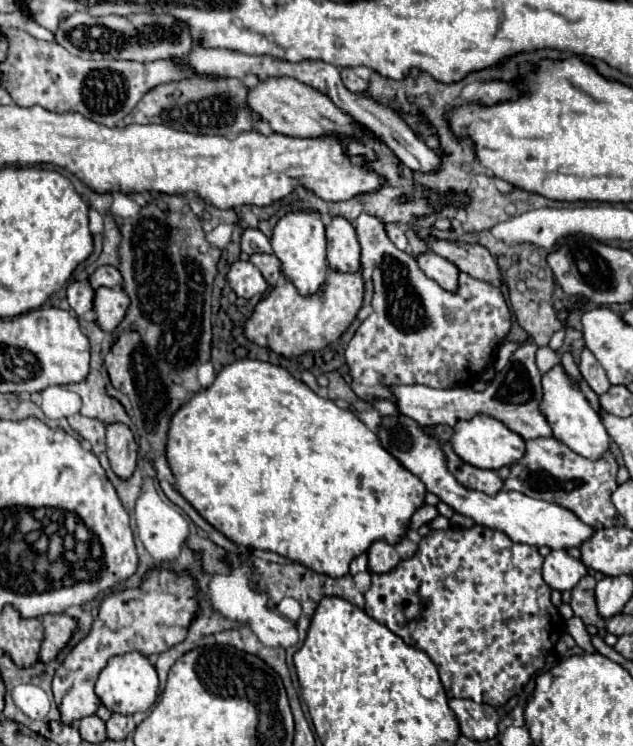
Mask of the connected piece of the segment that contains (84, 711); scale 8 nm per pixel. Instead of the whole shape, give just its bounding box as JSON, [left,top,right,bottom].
[52,569,198,725]

